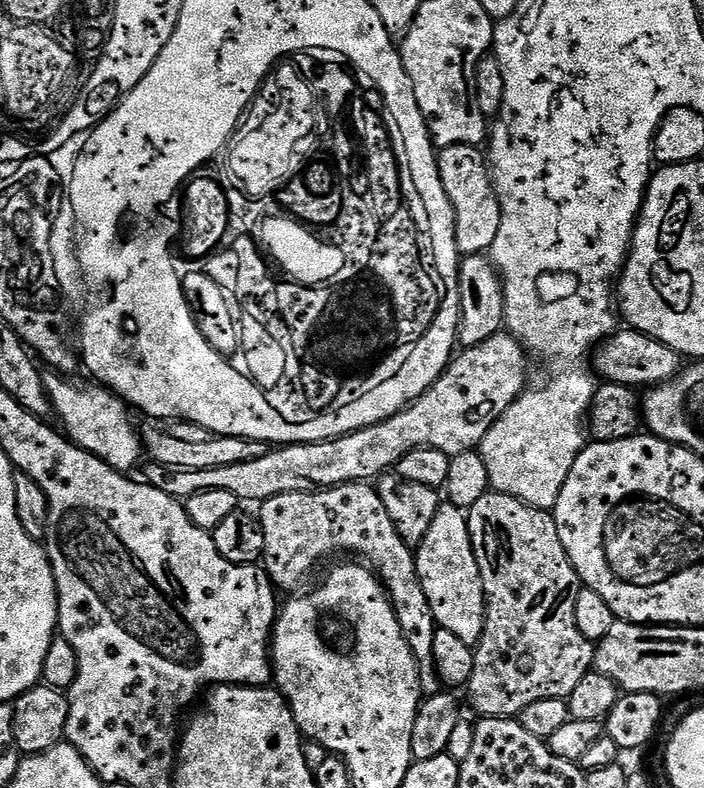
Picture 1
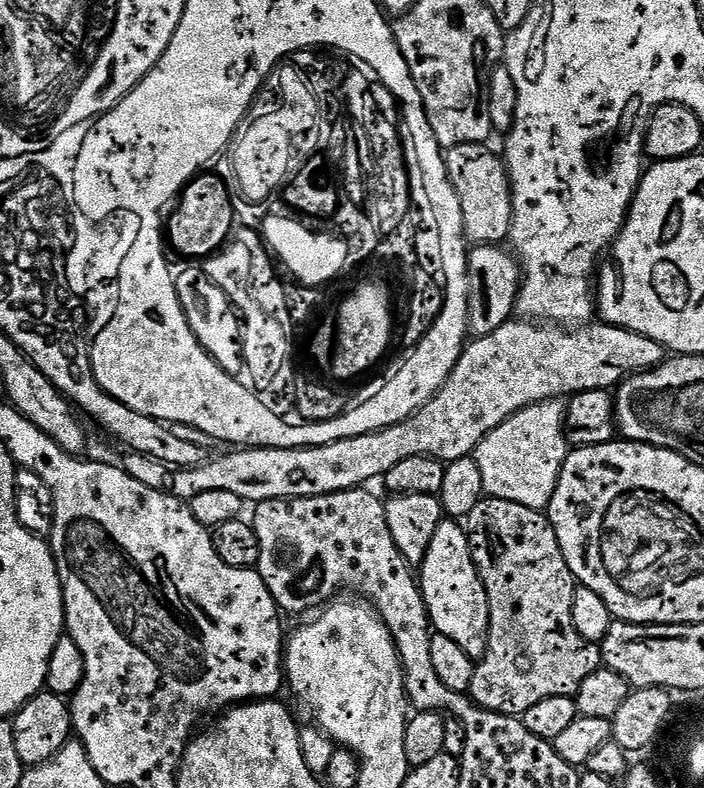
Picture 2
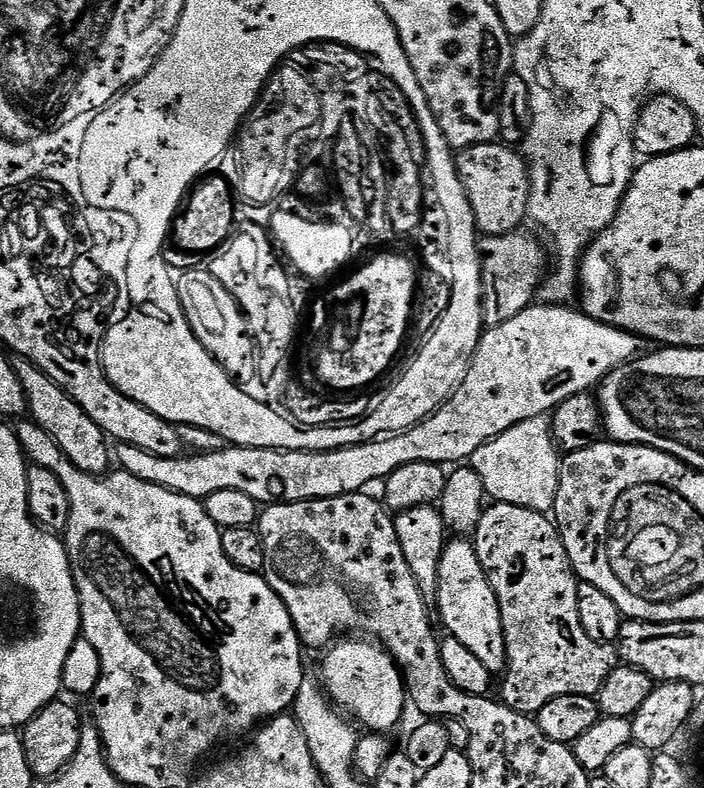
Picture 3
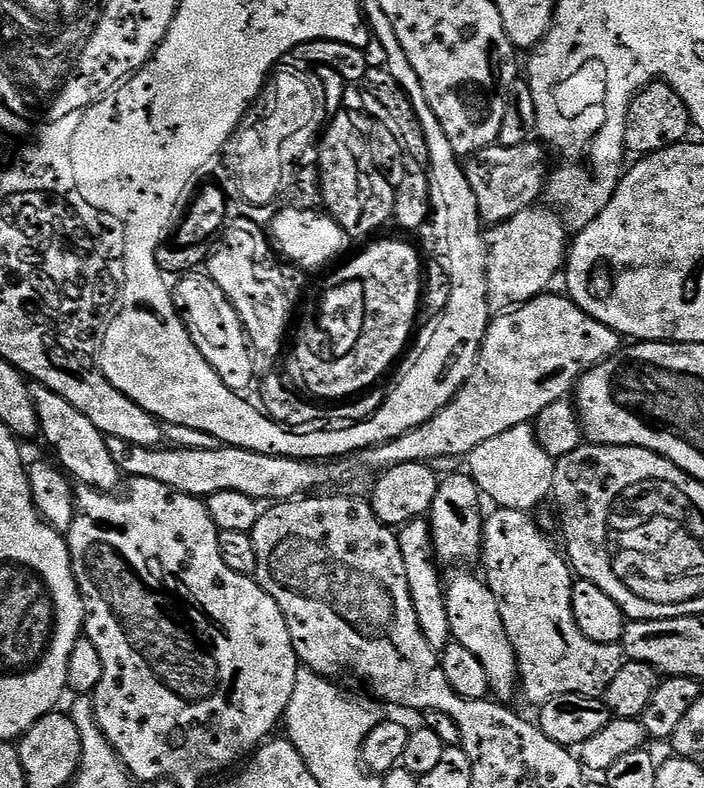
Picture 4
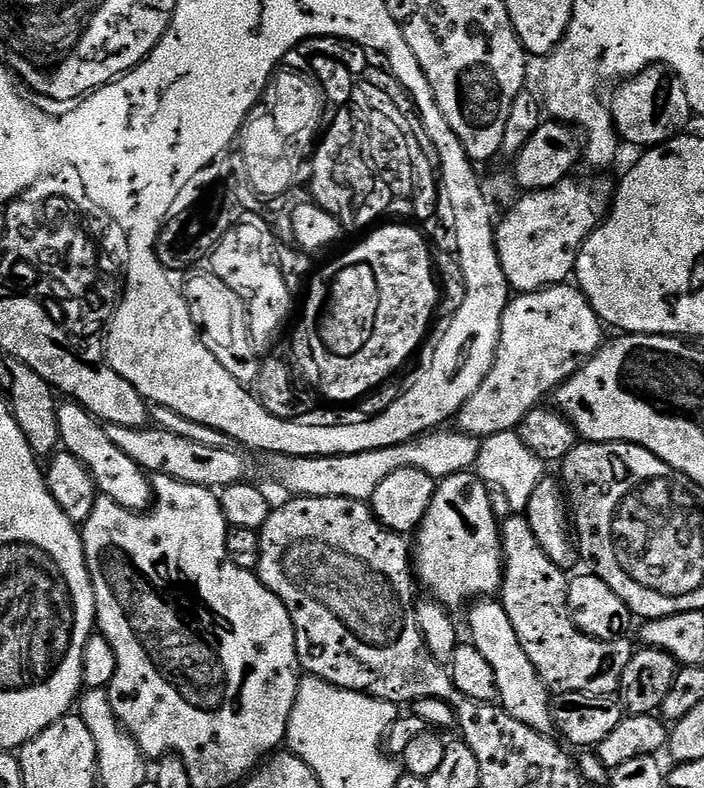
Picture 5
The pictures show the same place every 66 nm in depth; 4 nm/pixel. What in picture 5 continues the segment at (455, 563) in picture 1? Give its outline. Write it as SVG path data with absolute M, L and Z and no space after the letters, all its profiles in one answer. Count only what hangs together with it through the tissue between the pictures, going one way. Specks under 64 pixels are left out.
M490 598L485 602L473 603L468 610L468 632L472 635L469 636L470 643L476 647L478 654L482 654L482 658L486 658L486 662L490 662L490 670L494 670L499 707L536 732L551 733L554 727L550 693L540 681L540 675L534 670L530 658L526 658L526 650L522 650L518 634L514 634L514 626L510 626L510 618L506 618L504 607Z

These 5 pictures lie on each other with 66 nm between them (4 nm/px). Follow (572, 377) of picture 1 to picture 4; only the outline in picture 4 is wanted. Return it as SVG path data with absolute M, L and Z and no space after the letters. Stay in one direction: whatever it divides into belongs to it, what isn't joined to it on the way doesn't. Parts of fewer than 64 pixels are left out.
M529 424L512 427L505 434L476 446L466 458L468 474L481 493L490 496L497 507L530 512L551 495L555 461L540 447Z

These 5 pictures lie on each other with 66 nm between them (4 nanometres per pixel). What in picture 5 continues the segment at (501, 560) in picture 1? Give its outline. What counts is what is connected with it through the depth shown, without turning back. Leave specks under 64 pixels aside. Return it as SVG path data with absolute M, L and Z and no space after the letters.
M512 514L509 517L508 521L500 524L502 579L498 602L506 610L506 618L510 618L510 626L514 626L514 634L518 634L518 642L522 650L526 650L526 658L530 658L540 681L552 694L581 692L586 696L611 697L619 693L622 674L626 674L626 666L630 666L634 645L628 638L596 640L576 629L566 607L570 580L564 577L567 576L565 569L559 568L542 550L542 546L538 546L538 538L534 538L534 530L530 530L523 515Z

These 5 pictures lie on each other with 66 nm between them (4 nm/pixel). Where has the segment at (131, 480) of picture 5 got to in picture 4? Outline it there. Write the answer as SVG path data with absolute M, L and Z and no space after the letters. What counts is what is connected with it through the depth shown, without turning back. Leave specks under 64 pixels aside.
M33 383L31 390L32 401L36 403L36 413L39 416L41 435L54 448L58 456L57 463L63 471L85 487L96 488L99 492L115 493L119 489L116 487L120 484L120 468L108 449L109 441L104 433L76 407L70 406L66 398L54 394L44 384Z

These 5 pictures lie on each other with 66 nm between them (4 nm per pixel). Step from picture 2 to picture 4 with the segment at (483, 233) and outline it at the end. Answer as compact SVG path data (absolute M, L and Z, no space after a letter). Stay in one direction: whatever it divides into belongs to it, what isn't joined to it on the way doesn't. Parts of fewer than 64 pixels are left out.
M527 142L522 145L502 145L495 143L467 157L464 173L478 200L481 221L491 226L501 224L514 214L533 207L541 199L546 188L549 165L544 165L545 145L540 142Z

